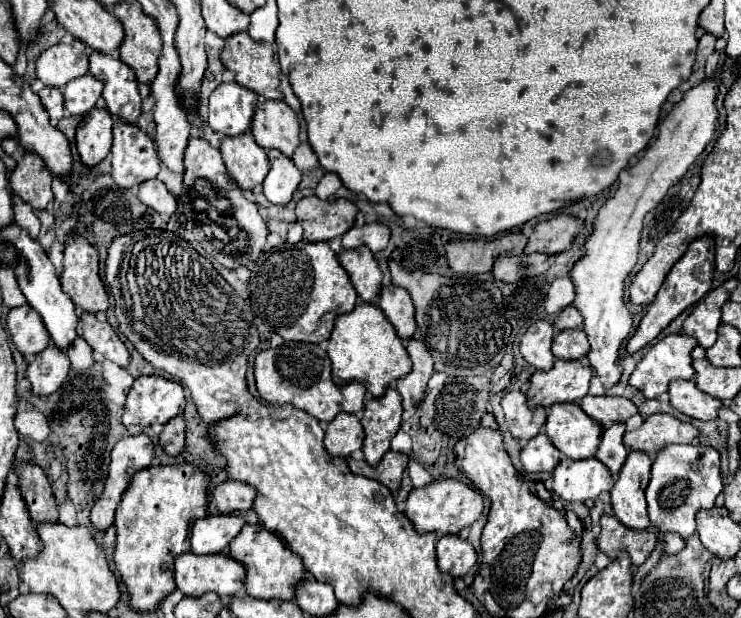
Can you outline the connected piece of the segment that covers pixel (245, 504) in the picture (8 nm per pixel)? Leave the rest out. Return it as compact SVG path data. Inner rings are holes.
M223 482L213 488L211 492L211 502L217 506L221 514L233 514L233 512L243 512L253 506L255 498L255 488L249 484L241 482Z

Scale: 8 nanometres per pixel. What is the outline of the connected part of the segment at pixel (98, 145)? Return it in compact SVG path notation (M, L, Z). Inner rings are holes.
M93 108L83 116L75 136L79 140L79 156L83 164L95 166L109 154L113 142L111 126L111 114L105 108Z

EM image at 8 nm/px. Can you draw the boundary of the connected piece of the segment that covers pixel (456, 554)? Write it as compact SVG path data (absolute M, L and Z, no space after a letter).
M443 536L437 542L437 564L439 570L453 578L465 576L477 562L477 552L469 540L459 536Z

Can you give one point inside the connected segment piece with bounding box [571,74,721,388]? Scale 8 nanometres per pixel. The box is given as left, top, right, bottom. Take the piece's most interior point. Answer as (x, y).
(611, 251)

